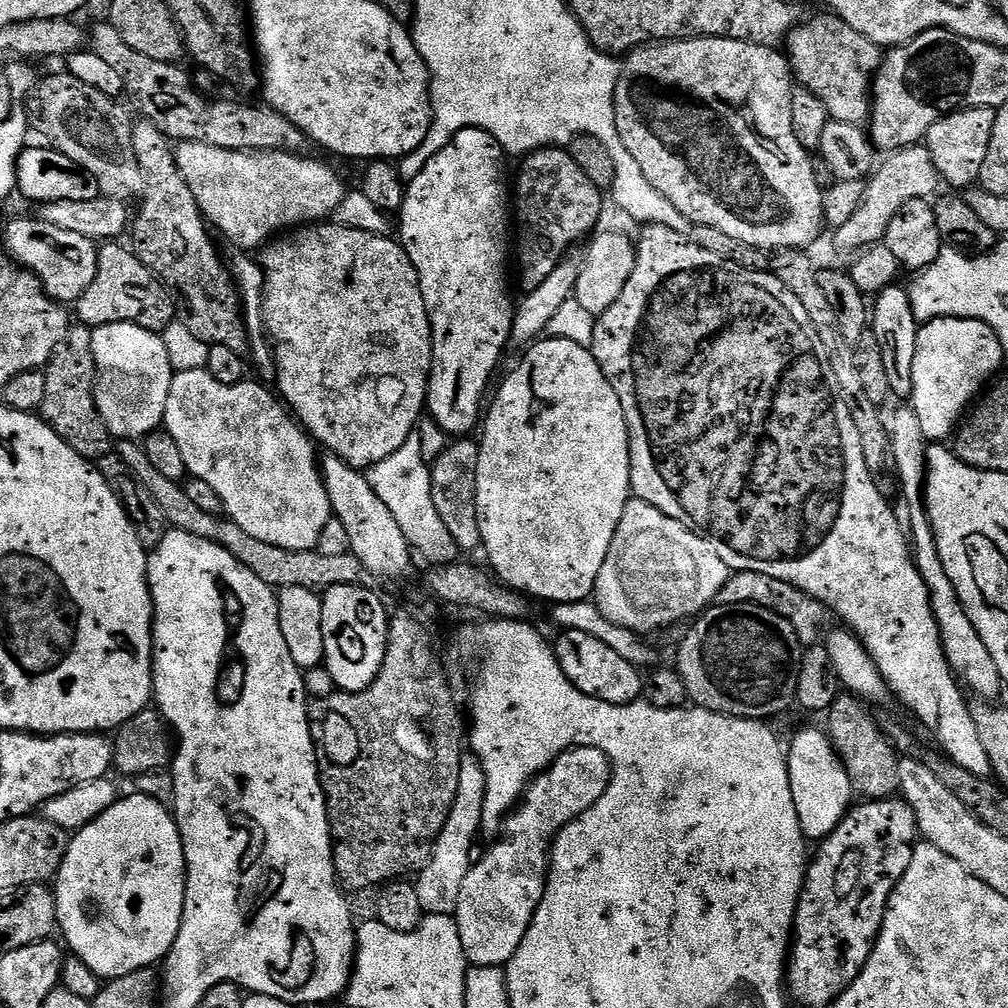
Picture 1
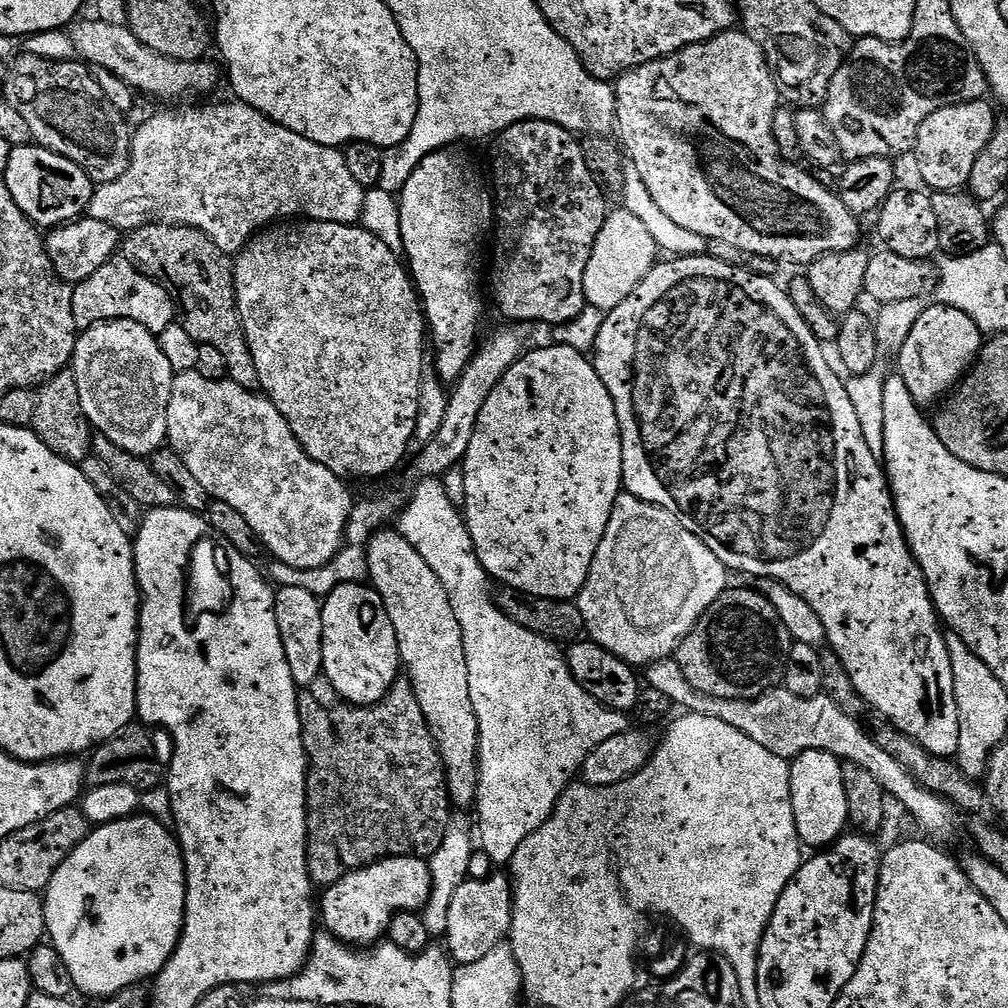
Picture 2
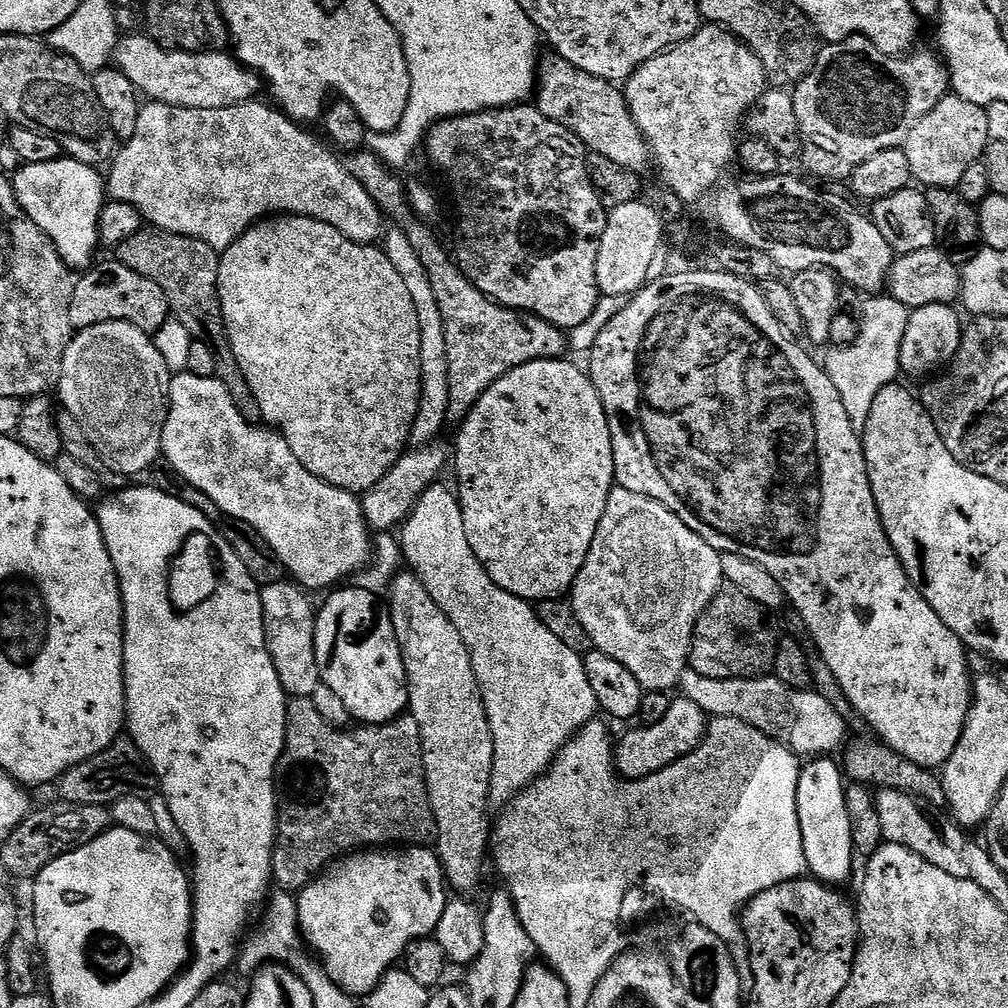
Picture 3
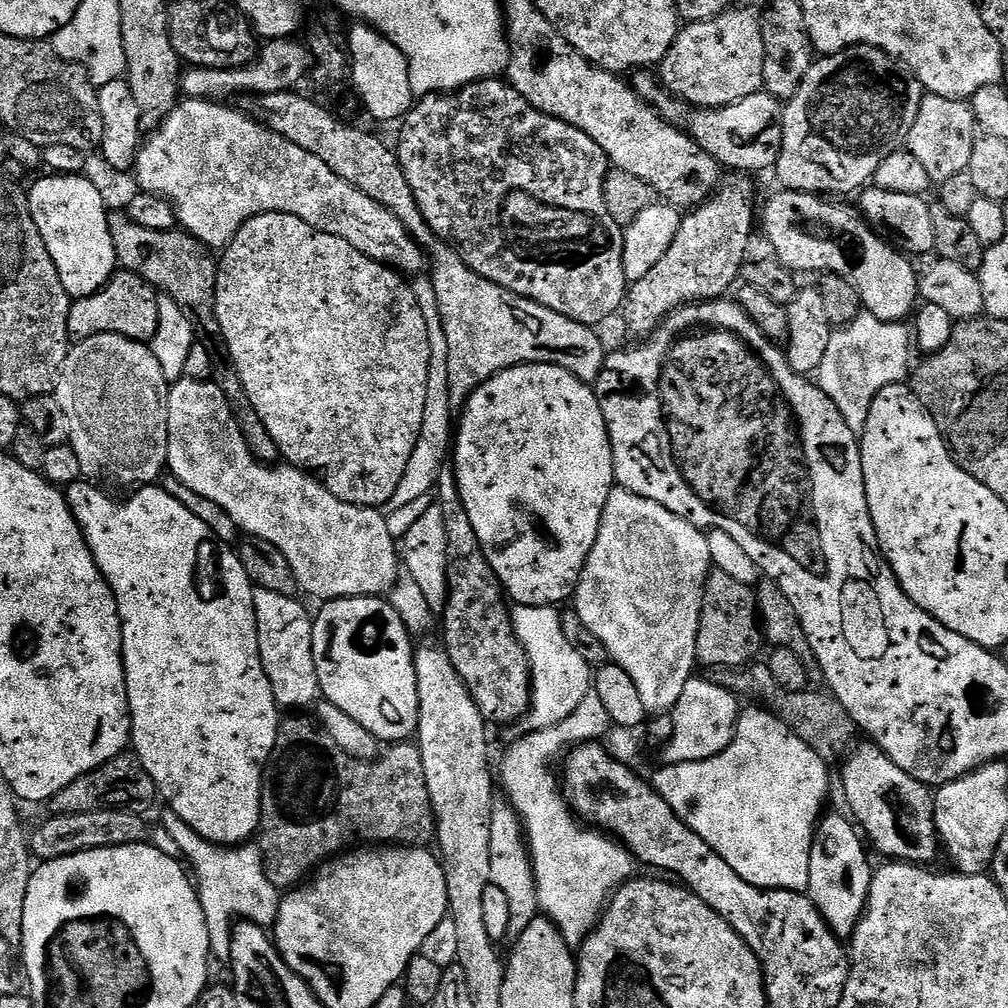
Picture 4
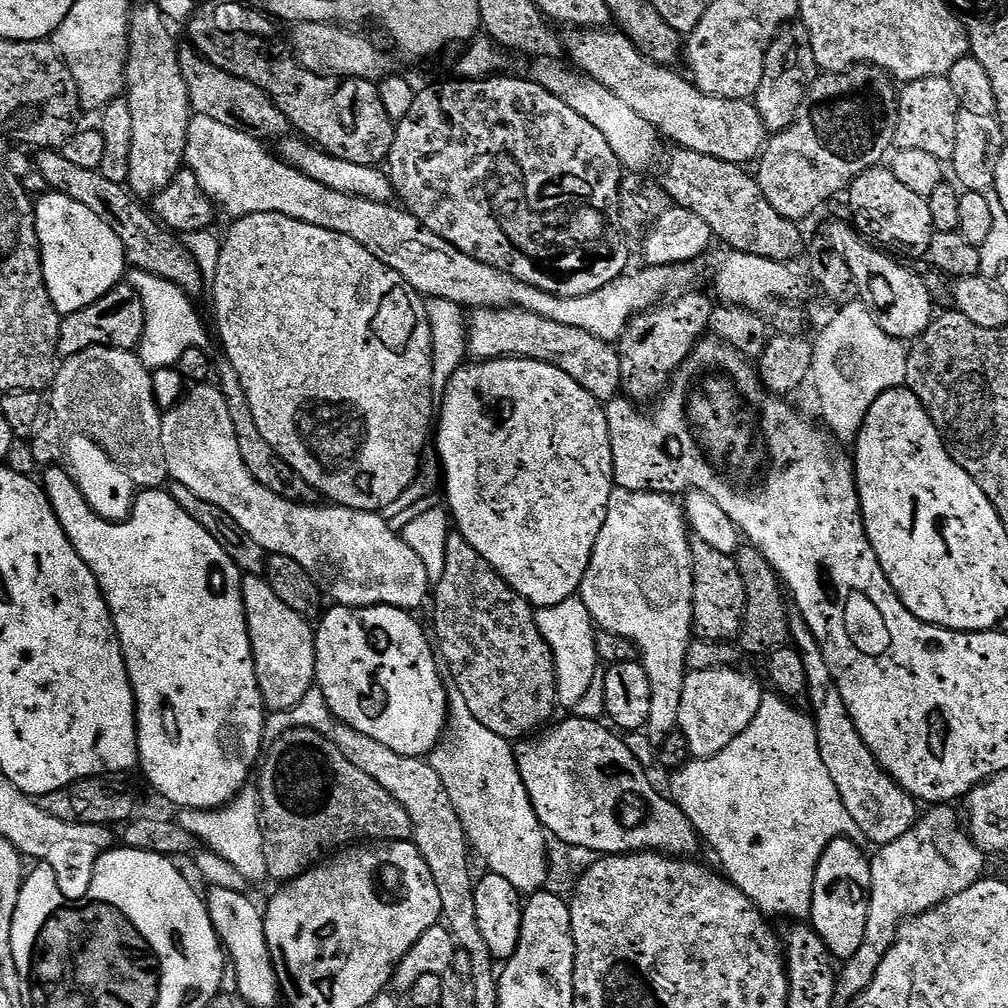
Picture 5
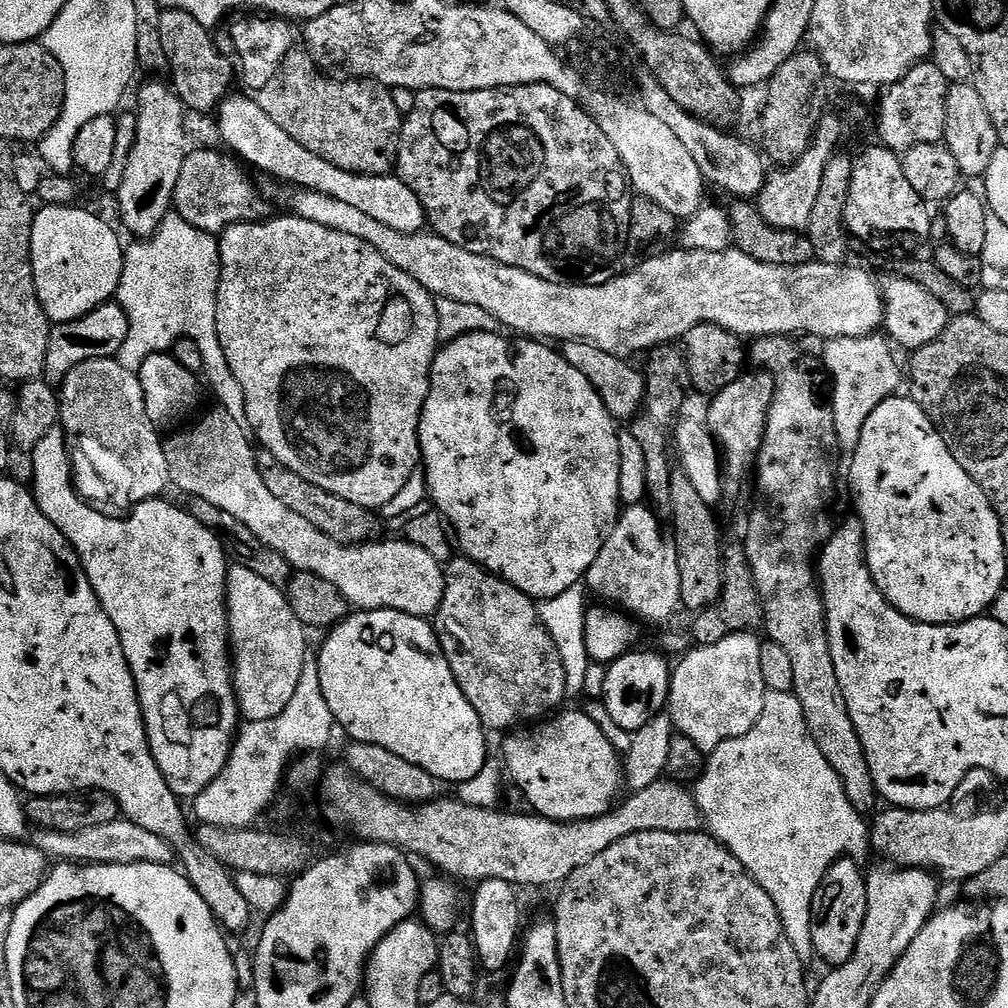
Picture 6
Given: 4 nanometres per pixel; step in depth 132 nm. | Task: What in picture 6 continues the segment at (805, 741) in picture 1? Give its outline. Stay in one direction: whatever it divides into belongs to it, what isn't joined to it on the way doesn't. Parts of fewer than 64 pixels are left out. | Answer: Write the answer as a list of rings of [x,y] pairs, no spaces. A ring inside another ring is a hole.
[[[843,859],[838,861],[822,878],[812,903],[812,951],[817,957],[835,966],[846,962],[858,946],[858,934],[866,922],[866,886],[865,873],[860,873],[861,865],[857,861]]]

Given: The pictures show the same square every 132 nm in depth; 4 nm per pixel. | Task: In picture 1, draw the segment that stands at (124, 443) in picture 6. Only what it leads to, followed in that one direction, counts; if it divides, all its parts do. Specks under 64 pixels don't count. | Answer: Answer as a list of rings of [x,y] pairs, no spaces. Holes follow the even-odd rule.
[[[107,324],[92,334],[96,363],[96,405],[113,437],[135,440],[152,435],[163,425],[166,398],[174,375],[163,335],[137,324]]]

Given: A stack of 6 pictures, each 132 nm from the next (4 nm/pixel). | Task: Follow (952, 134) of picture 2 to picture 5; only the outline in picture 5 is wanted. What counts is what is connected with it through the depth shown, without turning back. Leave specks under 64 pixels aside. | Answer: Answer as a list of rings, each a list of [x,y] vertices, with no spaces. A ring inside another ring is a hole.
[[[947,76],[907,81],[898,92],[895,147],[922,150],[925,154],[934,154],[939,160],[951,161],[961,111],[958,94],[954,94],[954,86],[950,86]]]

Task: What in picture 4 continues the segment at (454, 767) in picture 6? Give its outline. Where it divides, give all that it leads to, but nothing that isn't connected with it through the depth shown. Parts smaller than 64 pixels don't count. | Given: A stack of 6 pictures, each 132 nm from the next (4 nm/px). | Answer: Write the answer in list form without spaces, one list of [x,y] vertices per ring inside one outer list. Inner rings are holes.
[[[347,596],[327,601],[321,608],[312,622],[320,696],[346,710],[354,722],[362,722],[377,741],[404,742],[415,737],[420,703],[414,640],[394,606],[380,596]]]

